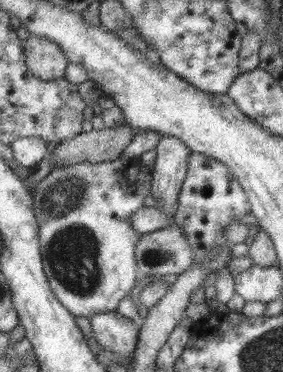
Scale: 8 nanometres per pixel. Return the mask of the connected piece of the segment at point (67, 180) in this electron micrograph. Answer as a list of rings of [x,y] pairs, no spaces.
[[[120,156],[114,161],[52,169],[34,185],[31,197],[38,226],[43,273],[54,296],[72,316],[88,319],[97,312],[114,311],[120,299],[130,293],[139,279],[134,245],[142,235],[132,230],[130,216],[134,210],[142,207],[142,198],[149,194],[151,170],[141,165],[140,158]]]

